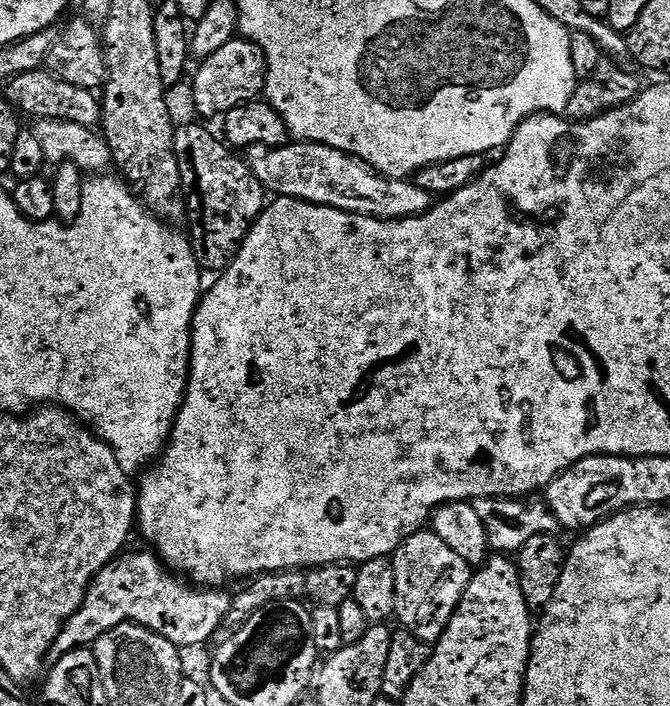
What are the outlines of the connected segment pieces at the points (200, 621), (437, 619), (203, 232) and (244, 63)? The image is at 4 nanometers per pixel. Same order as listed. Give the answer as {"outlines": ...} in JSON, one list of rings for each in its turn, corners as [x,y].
{"outlines":[[[[125,551],[92,579],[84,601],[60,629],[58,638],[48,651],[49,661],[55,662],[74,650],[87,648],[102,638],[102,634],[123,624],[139,624],[141,628],[148,628],[181,650],[206,643],[222,628],[232,605],[232,596],[227,591],[189,586],[167,571],[154,552],[143,551]]],[[[421,530],[406,538],[403,546],[392,553],[390,563],[396,587],[395,619],[400,619],[404,623],[401,625],[424,644],[435,645],[456,613],[456,607],[464,599],[473,569],[430,530]]],[[[188,124],[185,128],[182,126],[176,128],[174,154],[178,162],[180,186],[186,205],[186,225],[188,224],[186,236],[191,243],[192,253],[205,273],[219,274],[232,265],[232,259],[235,258],[236,251],[252,228],[252,223],[264,211],[266,189],[260,185],[256,173],[252,171],[251,167],[247,163],[243,164],[236,157],[239,155],[223,139],[217,138],[215,140],[206,129],[199,128],[196,124]]],[[[233,38],[226,42],[220,50],[210,54],[204,60],[199,61],[196,77],[192,80],[192,104],[196,107],[196,112],[200,116],[217,116],[223,117],[224,114],[237,108],[248,101],[255,101],[264,90],[264,55],[261,54],[260,48],[256,44],[250,43],[243,38]]]]}

